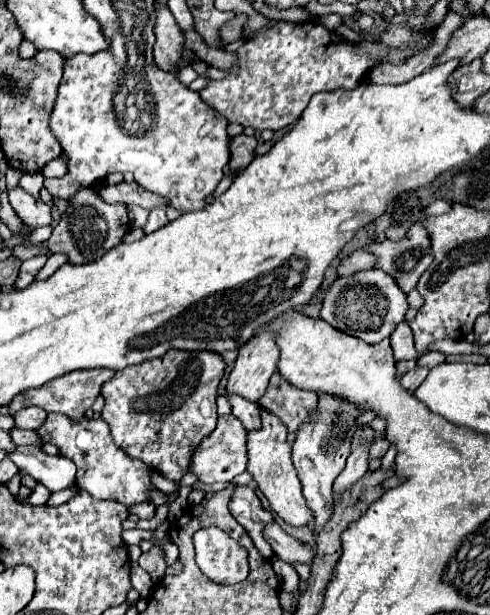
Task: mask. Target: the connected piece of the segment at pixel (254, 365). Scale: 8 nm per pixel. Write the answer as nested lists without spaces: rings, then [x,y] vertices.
[[[263,330],[251,342],[239,348],[235,366],[227,380],[227,392],[241,394],[251,402],[257,402],[277,372],[279,362],[279,346],[275,332]]]

